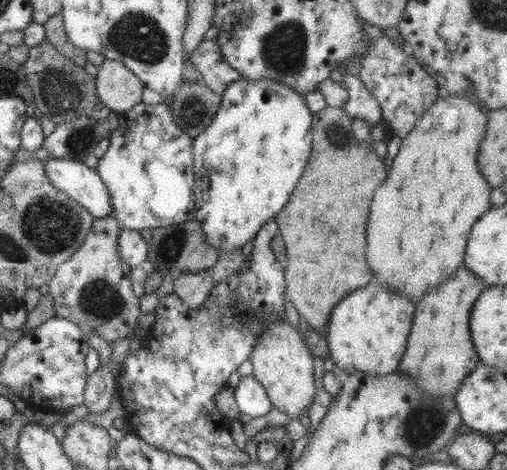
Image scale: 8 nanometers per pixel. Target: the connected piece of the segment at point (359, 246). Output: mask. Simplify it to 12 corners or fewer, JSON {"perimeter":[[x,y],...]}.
{"perimeter":[[344,108],[313,113],[275,215],[286,295],[312,329],[368,285],[366,219],[389,163]]}

